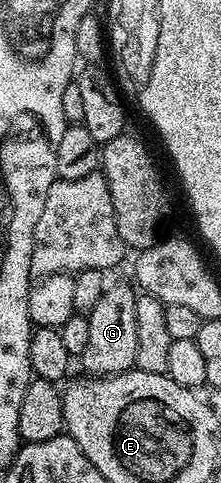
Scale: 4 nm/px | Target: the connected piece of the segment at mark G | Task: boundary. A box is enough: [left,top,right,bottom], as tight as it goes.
[78,284,138,377]

